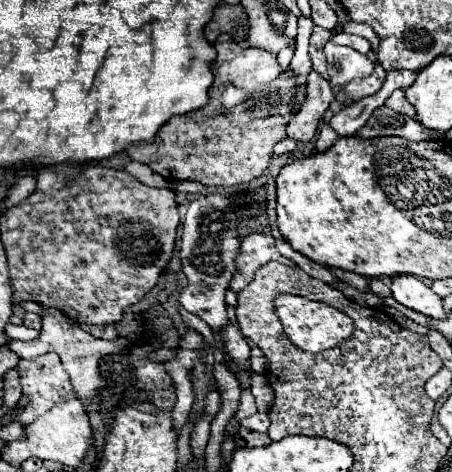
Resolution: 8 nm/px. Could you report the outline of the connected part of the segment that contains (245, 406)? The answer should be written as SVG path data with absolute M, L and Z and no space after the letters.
M241 389L241 399L239 399L239 407L237 407L235 419L241 421L243 417L249 417L249 415L253 415L253 413L257 413L257 409L255 409L255 399L253 399L253 395L251 395L249 389Z

